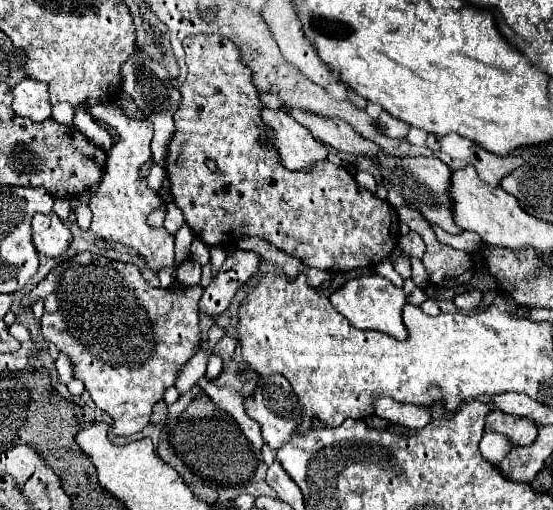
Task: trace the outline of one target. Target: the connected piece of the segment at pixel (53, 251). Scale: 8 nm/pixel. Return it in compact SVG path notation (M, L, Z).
M54 213L34 215L32 235L36 249L46 257L62 257L72 243L70 229Z

